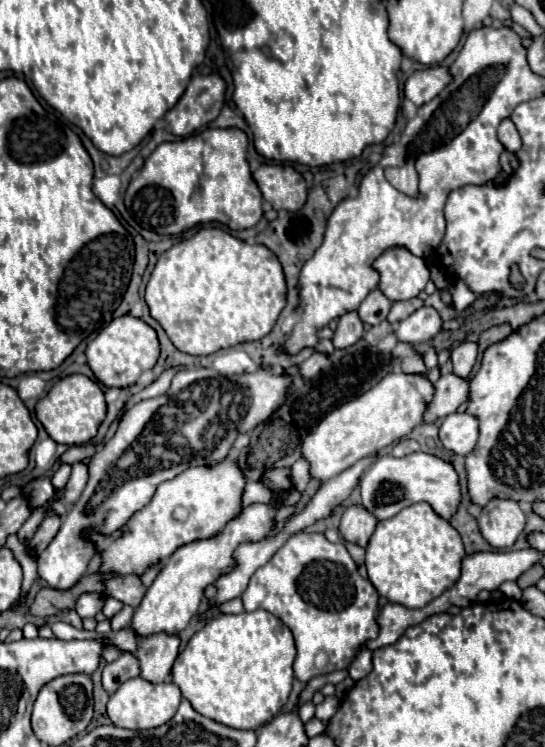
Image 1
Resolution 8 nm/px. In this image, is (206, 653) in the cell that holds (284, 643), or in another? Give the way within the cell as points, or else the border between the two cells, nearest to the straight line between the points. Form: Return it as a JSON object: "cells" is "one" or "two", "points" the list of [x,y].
{"cells":"one","points":[[265,653],[236,642],[223,653]]}

